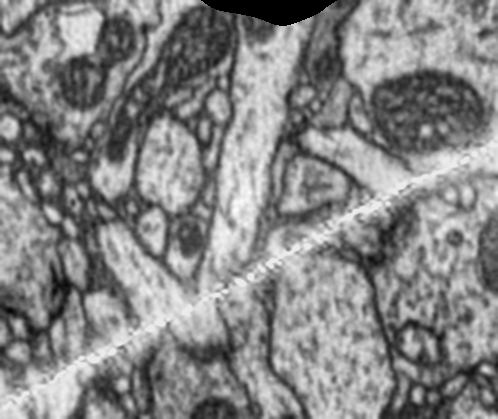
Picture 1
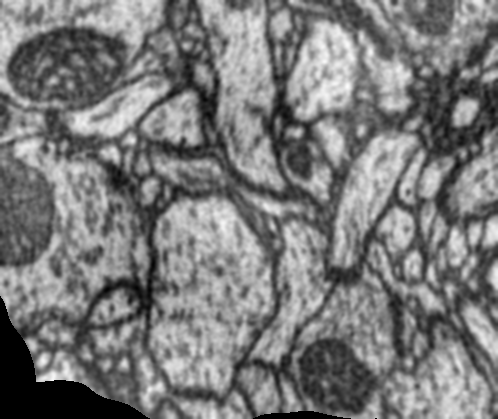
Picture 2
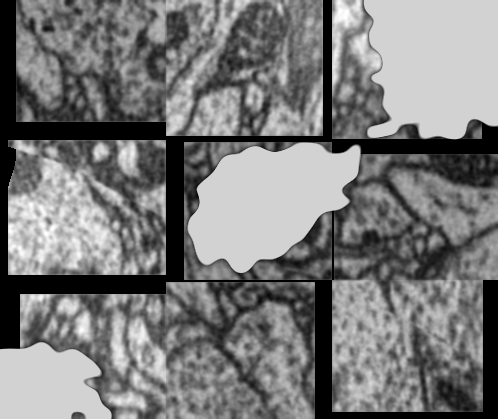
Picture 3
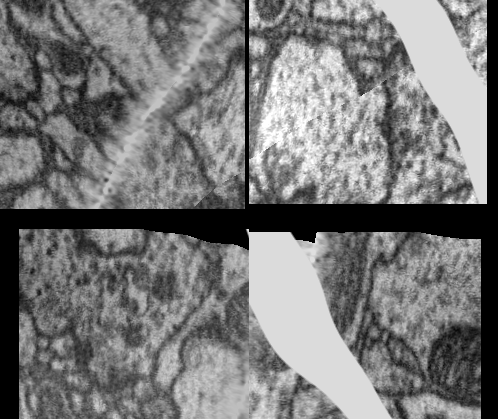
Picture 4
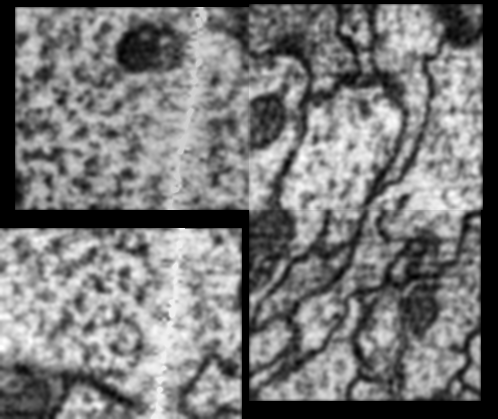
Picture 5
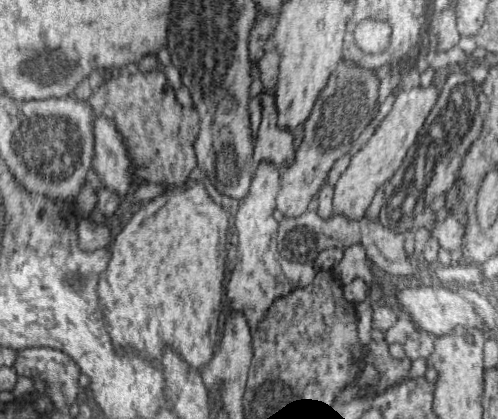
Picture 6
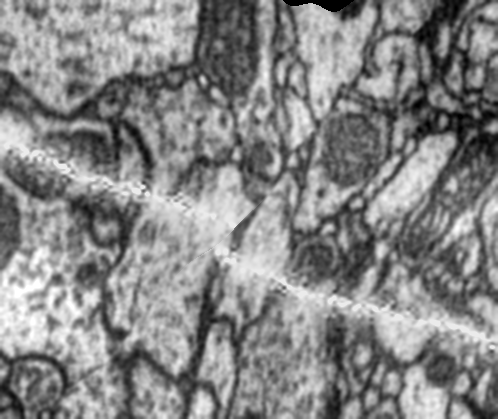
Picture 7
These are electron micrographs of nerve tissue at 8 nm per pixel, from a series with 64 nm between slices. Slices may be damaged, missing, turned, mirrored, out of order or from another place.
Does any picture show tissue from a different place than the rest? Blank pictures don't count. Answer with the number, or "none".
5

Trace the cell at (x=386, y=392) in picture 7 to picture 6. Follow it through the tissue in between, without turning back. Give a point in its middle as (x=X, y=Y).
(x=419, y=347)

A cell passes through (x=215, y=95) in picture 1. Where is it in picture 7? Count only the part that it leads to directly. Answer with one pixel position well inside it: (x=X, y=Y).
(x=295, y=75)

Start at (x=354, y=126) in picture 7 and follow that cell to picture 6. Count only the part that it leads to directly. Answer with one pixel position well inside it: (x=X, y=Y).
(x=347, y=104)

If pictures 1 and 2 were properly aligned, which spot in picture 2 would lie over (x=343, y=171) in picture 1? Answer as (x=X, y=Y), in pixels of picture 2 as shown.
(x=152, y=113)

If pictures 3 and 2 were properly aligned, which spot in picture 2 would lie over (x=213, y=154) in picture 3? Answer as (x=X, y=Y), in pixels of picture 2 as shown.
(x=352, y=75)

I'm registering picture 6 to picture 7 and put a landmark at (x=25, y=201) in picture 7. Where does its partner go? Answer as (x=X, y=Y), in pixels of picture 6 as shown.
(x=11, y=196)

